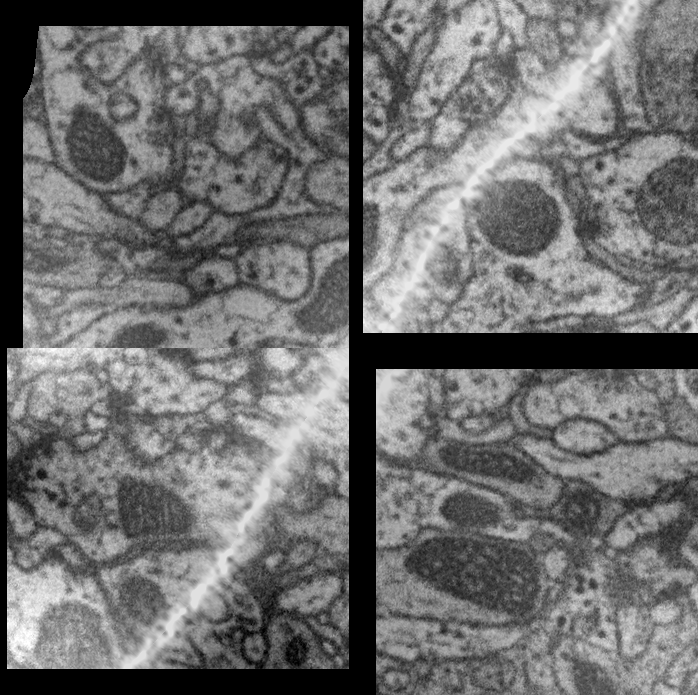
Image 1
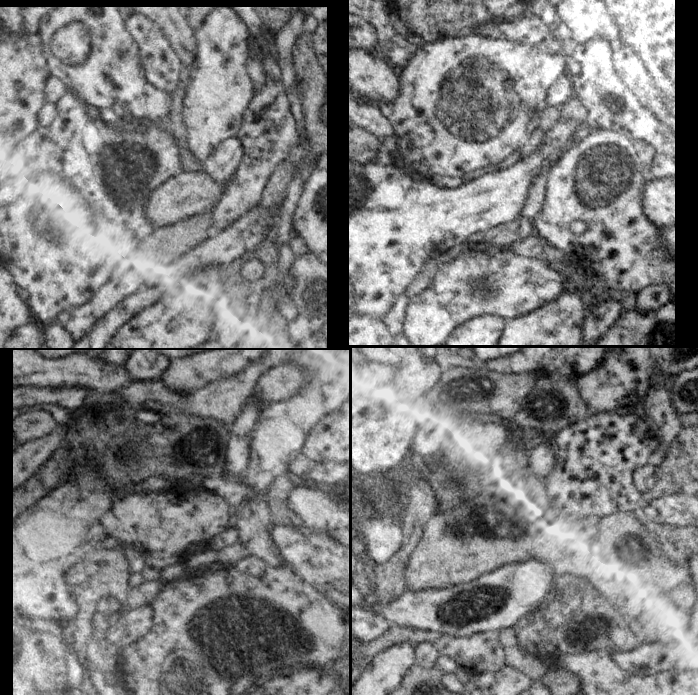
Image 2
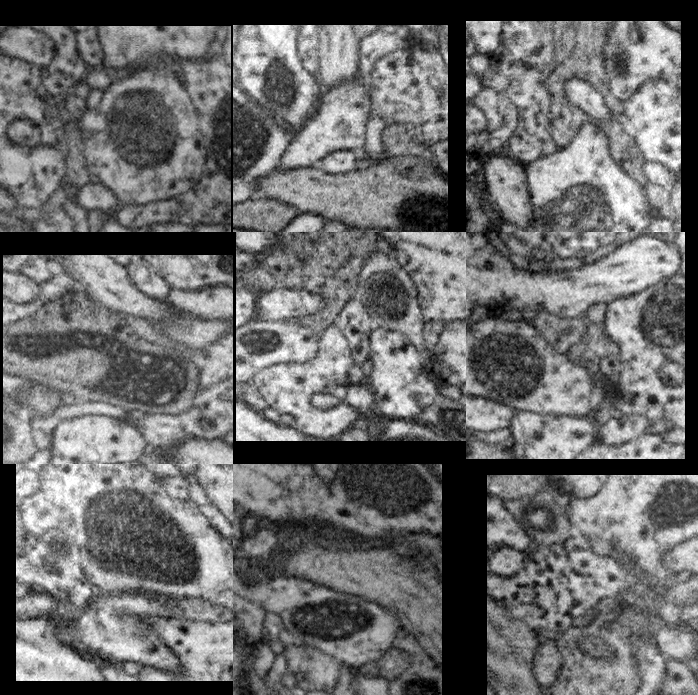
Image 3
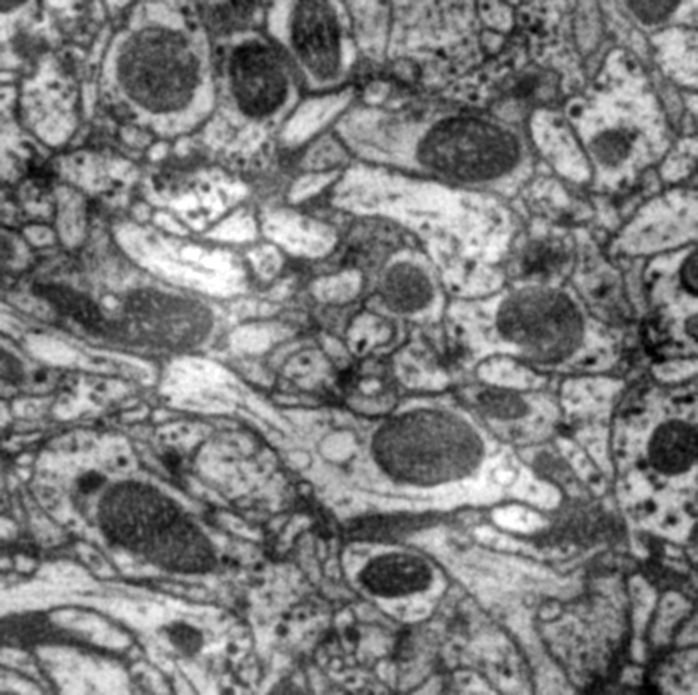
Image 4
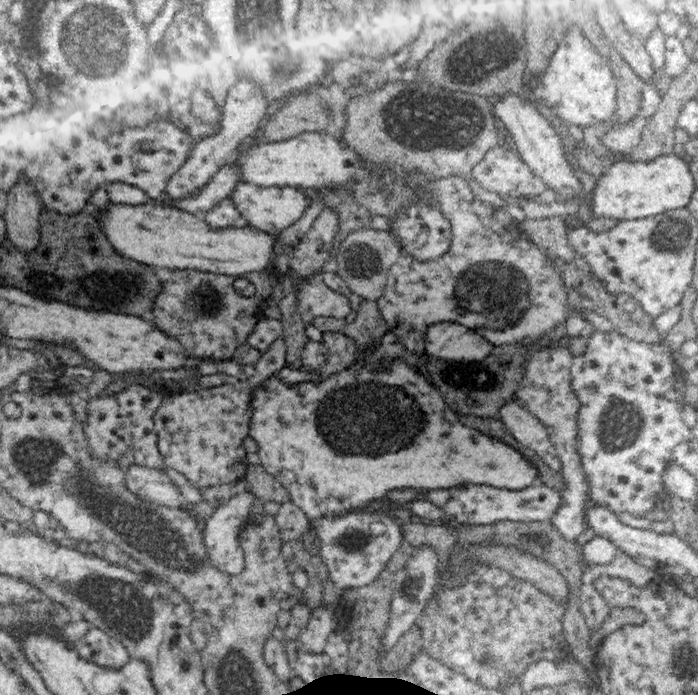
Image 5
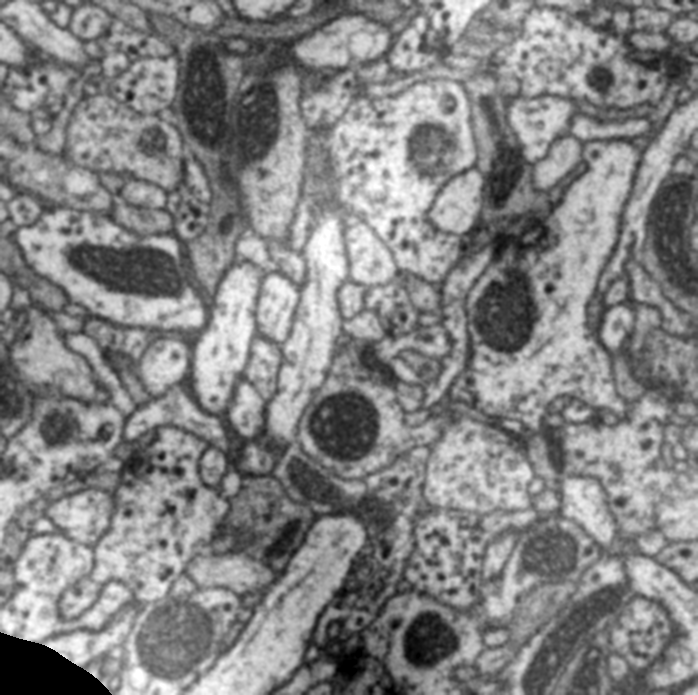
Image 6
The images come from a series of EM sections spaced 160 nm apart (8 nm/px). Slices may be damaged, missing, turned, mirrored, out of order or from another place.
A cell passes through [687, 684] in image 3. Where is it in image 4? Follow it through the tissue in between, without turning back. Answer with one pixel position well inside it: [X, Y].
[673, 606]

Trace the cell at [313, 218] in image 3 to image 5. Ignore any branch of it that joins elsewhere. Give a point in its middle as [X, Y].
[219, 188]

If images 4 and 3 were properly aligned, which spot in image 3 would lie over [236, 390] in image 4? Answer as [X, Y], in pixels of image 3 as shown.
[215, 449]

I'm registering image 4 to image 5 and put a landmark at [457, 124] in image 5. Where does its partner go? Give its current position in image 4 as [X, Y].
[504, 154]

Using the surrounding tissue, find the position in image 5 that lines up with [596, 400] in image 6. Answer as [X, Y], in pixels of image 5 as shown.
[310, 534]

